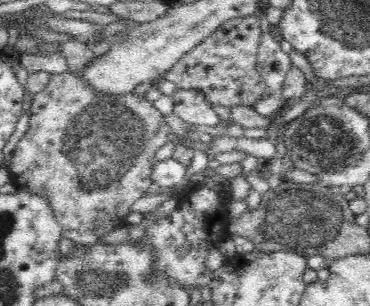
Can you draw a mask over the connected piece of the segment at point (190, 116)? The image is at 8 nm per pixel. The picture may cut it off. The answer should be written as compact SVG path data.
M177 88L172 93L174 115L189 125L219 125L221 119L206 97L191 90Z

